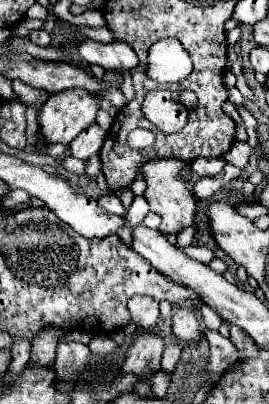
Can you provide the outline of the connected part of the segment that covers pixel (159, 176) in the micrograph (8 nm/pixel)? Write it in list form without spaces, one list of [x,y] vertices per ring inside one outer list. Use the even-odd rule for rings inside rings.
[[[155,158],[153,162],[149,162],[141,168],[141,176],[147,182],[145,198],[151,206],[151,212],[157,212],[163,218],[159,230],[165,234],[177,234],[185,226],[193,226],[193,220],[195,220],[197,202],[181,178],[181,168],[187,164],[187,162],[181,162],[177,158]]]

